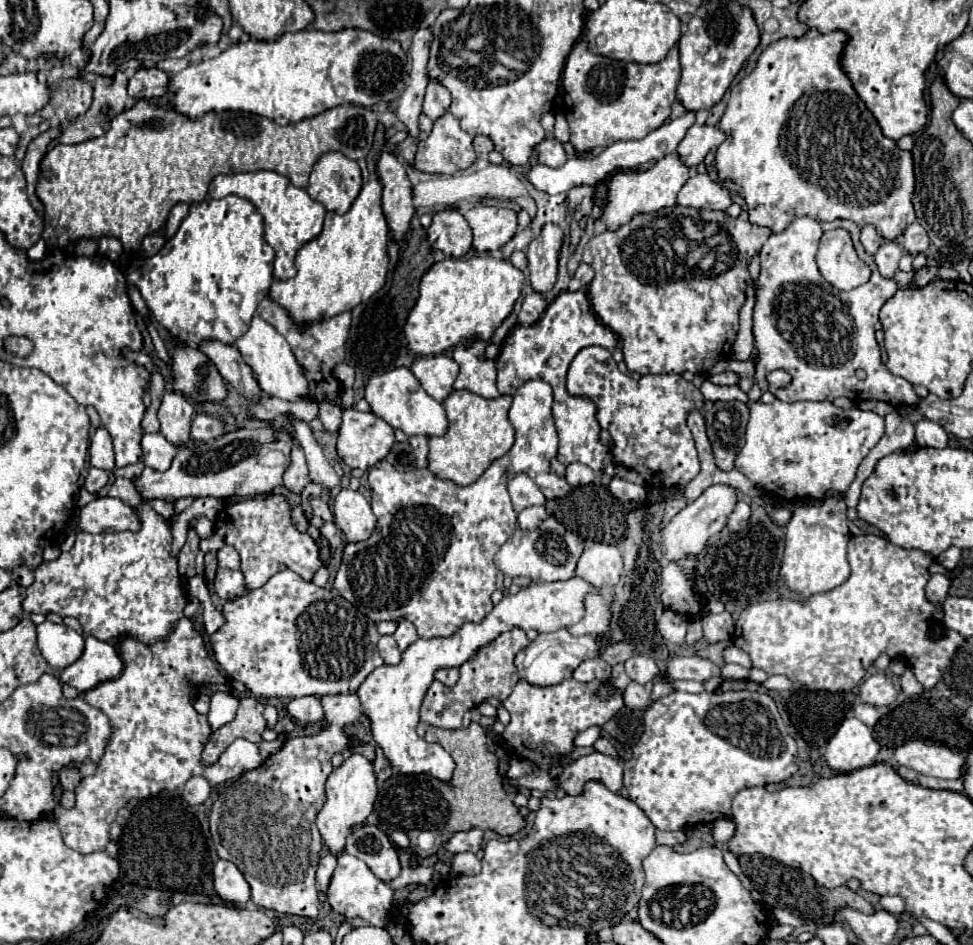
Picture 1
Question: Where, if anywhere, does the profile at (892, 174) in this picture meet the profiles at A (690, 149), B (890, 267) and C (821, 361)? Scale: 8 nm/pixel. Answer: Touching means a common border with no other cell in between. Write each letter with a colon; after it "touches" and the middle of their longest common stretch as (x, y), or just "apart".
A: touches (724, 134)
B: touches (891, 240)
C: touches (819, 220)

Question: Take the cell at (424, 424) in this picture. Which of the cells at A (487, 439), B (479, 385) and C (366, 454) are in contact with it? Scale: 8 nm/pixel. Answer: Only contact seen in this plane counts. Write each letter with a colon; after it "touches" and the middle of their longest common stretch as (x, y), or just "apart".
A: touches (447, 422)
B: apart
C: touches (383, 419)

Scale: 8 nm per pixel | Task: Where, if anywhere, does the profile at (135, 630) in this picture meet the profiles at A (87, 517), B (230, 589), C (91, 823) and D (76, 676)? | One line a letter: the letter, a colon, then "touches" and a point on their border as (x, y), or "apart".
A: touches (117, 531)
B: apart
C: touches (153, 642)
D: touches (98, 638)

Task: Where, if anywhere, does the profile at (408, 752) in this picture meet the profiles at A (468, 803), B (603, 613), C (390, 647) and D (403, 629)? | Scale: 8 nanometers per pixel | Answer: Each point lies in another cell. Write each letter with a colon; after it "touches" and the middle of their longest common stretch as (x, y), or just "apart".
A: touches (448, 754)
B: touches (584, 608)
C: touches (395, 664)
D: touches (410, 644)

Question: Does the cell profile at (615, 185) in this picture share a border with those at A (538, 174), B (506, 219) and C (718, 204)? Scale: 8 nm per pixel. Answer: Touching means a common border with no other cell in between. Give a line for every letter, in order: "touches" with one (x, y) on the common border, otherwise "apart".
A: touches (639, 168)
B: apart
C: touches (681, 186)

